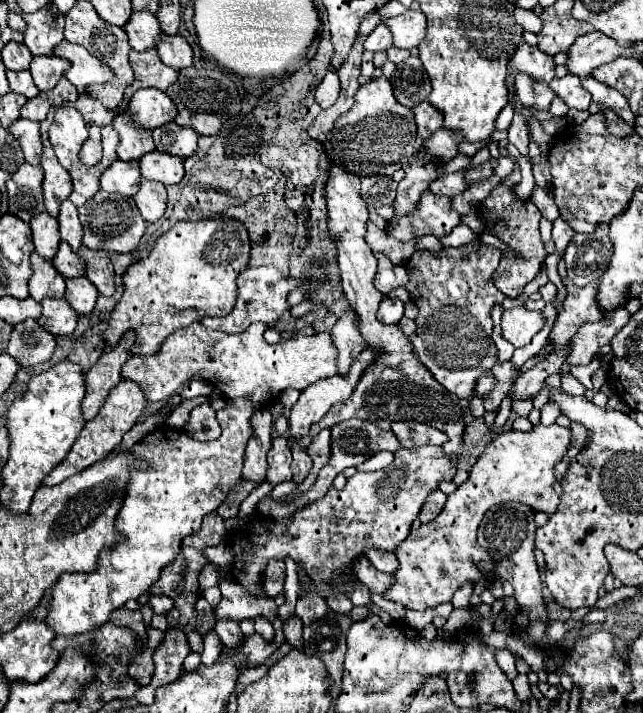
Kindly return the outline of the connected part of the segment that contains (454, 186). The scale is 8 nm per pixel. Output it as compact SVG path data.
M461 169L457 173L451 173L451 175L445 175L445 177L439 177L437 181L433 181L429 191L433 191L435 195L449 195L449 197L461 195L467 189L463 173L465 173L465 169Z

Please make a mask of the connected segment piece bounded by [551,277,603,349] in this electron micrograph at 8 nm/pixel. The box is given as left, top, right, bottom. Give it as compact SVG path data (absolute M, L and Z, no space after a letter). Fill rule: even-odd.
M569 277L563 283L567 287L567 299L565 299L563 311L559 313L559 317L553 325L553 331L551 331L555 349L565 345L569 341L569 337L573 337L573 333L577 333L577 329L583 323L603 319L601 307L597 305L597 283L577 287L577 285L573 285L573 281Z

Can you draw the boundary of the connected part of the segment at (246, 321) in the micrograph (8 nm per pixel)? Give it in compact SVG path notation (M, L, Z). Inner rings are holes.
M265 265L265 267L243 269L237 277L237 285L239 285L239 297L237 297L233 311L227 317L203 317L203 323L207 327L219 329L223 333L241 333L251 323L273 325L283 315L283 311L289 311L287 295L291 289L297 287L297 281L293 277L283 277L277 267Z

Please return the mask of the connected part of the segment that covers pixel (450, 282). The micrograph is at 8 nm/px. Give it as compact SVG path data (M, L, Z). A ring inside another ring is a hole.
M481 241L469 243L467 247L449 247L445 249L443 255L439 257L425 257L423 269L421 269L421 251L415 251L411 259L407 261L407 271L409 271L409 283L405 285L407 291L411 293L411 299L419 307L419 315L415 319L417 331L411 335L411 343L415 347L417 359L431 371L431 375L449 391L455 393L457 397L473 397L475 381L483 371L489 371L497 361L497 347L491 339L493 335L493 319L491 319L491 309L493 305L501 303L505 295L493 285L493 273L501 261L501 251L491 245L483 245ZM421 295L427 307L421 307Z

